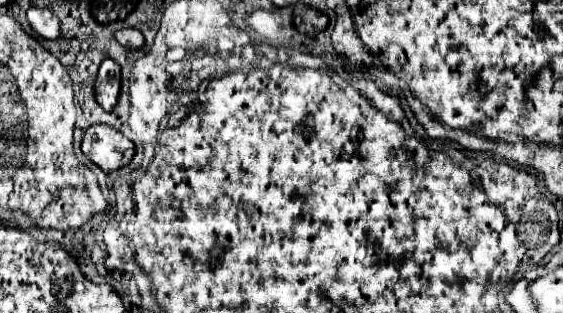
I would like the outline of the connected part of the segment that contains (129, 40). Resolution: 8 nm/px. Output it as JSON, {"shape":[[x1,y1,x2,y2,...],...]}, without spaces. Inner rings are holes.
{"shape":[[124,28,124,30,118,30,118,32,116,32,116,40,118,40,122,46,130,48,130,50,142,48,142,46,144,46,144,36,142,36,142,32,136,30,136,28]]}

